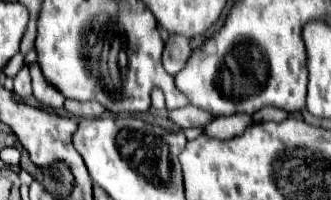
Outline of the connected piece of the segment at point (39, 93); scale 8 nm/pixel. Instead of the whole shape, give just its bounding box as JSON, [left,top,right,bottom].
[29,63,65,109]

